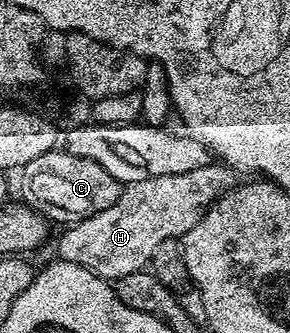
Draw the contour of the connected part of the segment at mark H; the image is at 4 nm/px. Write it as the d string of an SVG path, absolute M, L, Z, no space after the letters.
M219 161L202 165L202 169L190 169L190 173L170 173L166 177L150 177L146 181L129 183L121 190L118 201L110 205L110 209L102 209L102 213L94 213L94 217L86 217L79 223L65 226L56 243L55 254L66 261L82 265L109 281L126 277L128 273L138 273L151 264L162 241L180 239L187 231L194 229L205 211L237 185L237 171Z

